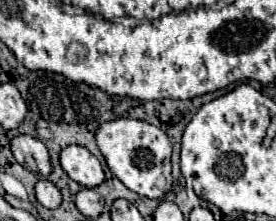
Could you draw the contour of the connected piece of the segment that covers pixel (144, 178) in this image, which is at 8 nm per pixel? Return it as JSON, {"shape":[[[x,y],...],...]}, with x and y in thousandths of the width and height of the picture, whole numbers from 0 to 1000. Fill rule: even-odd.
{"shape":[[[504,538],[395,548],[351,584],[351,656],[409,792],[496,882],[583,900],[620,864],[620,638],[576,575]]]}

